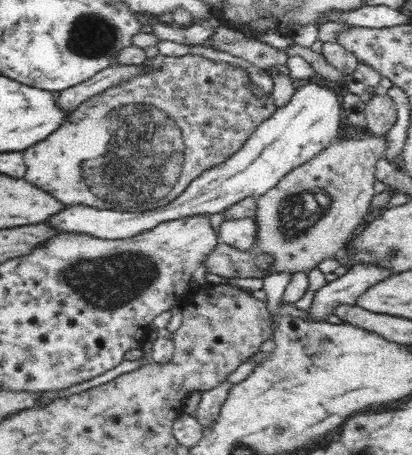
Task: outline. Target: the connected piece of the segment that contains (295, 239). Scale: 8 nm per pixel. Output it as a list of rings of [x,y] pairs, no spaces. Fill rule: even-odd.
[[[365,136],[363,139],[358,140],[341,140],[333,141],[329,147],[326,147],[323,151],[320,151],[315,157],[311,158],[307,163],[302,166],[296,167],[294,171],[291,171],[284,179],[279,181],[279,184],[272,187],[267,193],[260,195],[256,198],[256,213],[255,222],[257,222],[257,229],[255,229],[255,245],[253,245],[253,251],[259,254],[267,254],[267,258],[271,258],[271,263],[265,267],[265,275],[278,274],[278,273],[294,273],[307,272],[312,269],[318,268],[318,265],[326,259],[335,258],[339,256],[342,251],[350,243],[352,237],[357,234],[360,229],[369,221],[371,213],[370,207],[372,199],[374,198],[375,190],[373,189],[376,180],[376,163],[378,159],[384,157],[385,153],[385,136]]]

